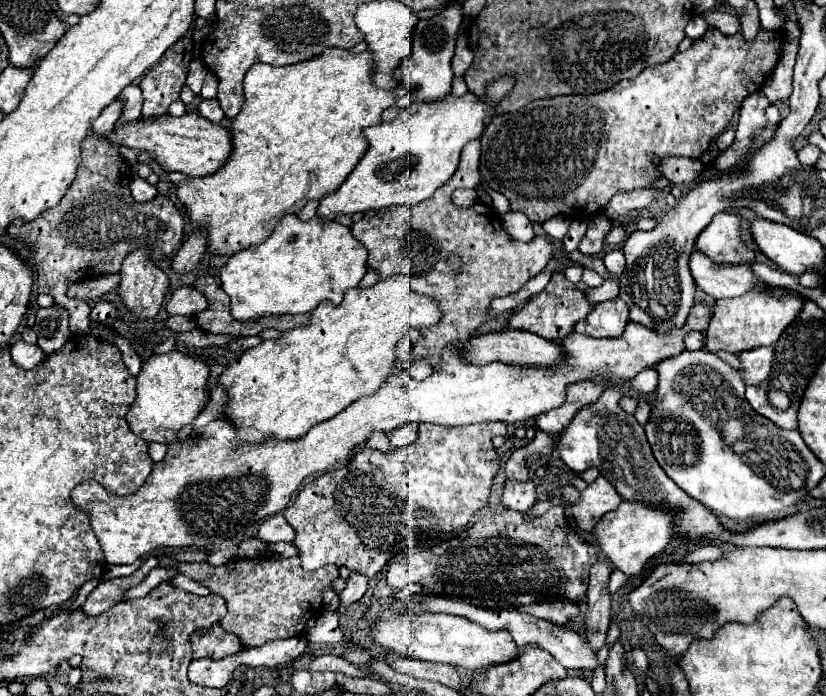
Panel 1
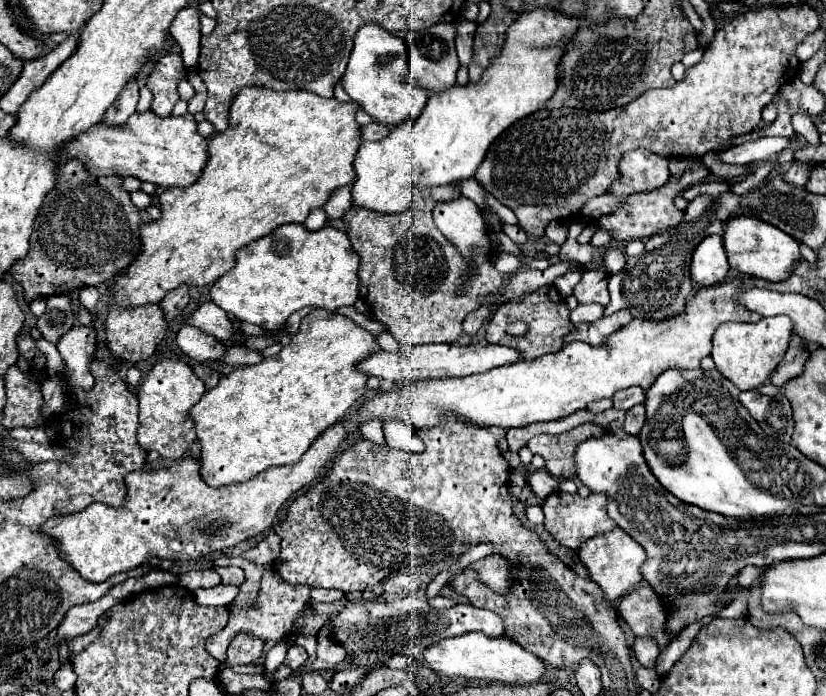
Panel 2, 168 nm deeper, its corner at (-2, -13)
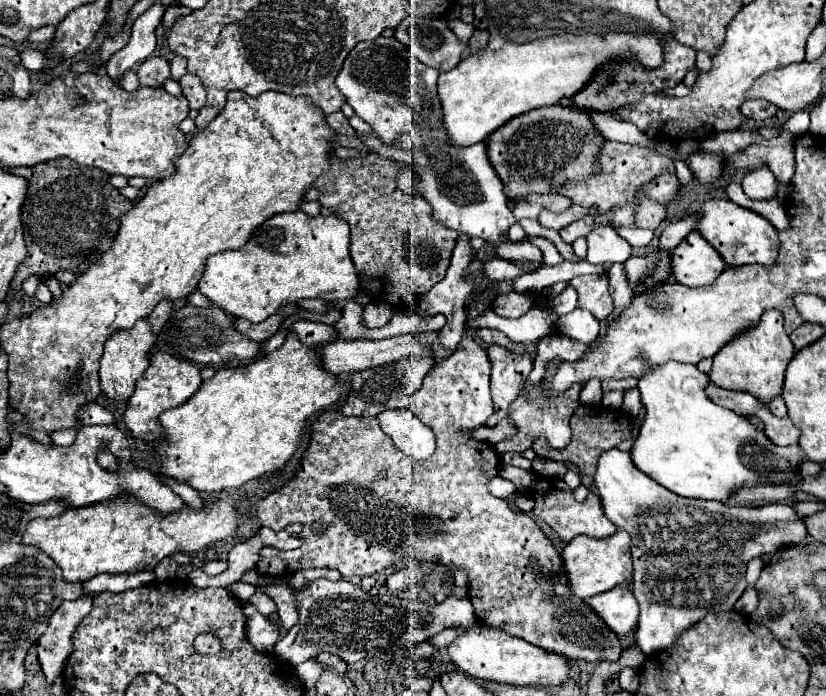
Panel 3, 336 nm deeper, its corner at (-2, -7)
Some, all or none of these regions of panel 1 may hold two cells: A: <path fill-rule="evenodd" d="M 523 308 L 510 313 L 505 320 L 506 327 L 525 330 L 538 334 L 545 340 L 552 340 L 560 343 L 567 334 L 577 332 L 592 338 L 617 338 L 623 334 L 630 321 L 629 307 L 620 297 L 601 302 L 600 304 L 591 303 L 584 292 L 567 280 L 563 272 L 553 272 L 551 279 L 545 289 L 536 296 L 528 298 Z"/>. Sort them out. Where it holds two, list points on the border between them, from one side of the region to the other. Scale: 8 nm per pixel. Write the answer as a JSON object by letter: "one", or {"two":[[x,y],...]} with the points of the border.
{"A":{"two":[[594,304],[586,316],[573,327],[574,330]]}}

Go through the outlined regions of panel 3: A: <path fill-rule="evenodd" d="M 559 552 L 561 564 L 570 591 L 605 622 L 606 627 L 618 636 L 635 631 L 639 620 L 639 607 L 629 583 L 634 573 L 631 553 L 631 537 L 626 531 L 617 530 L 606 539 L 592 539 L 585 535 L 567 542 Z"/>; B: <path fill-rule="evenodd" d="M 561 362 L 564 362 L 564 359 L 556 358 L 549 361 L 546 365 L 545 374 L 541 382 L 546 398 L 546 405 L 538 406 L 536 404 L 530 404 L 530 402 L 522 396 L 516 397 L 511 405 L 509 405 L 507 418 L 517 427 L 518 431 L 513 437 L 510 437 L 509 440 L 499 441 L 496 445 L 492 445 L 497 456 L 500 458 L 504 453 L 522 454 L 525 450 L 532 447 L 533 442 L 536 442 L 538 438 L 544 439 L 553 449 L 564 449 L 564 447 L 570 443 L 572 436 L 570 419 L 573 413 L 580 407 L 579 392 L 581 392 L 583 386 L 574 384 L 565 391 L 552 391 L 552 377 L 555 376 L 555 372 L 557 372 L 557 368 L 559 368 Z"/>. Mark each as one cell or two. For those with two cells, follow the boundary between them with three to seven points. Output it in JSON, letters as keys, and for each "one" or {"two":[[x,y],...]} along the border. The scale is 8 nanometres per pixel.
{"A":{"two":[[628,585],[617,585],[609,590],[583,599]]},"B":"one"}

